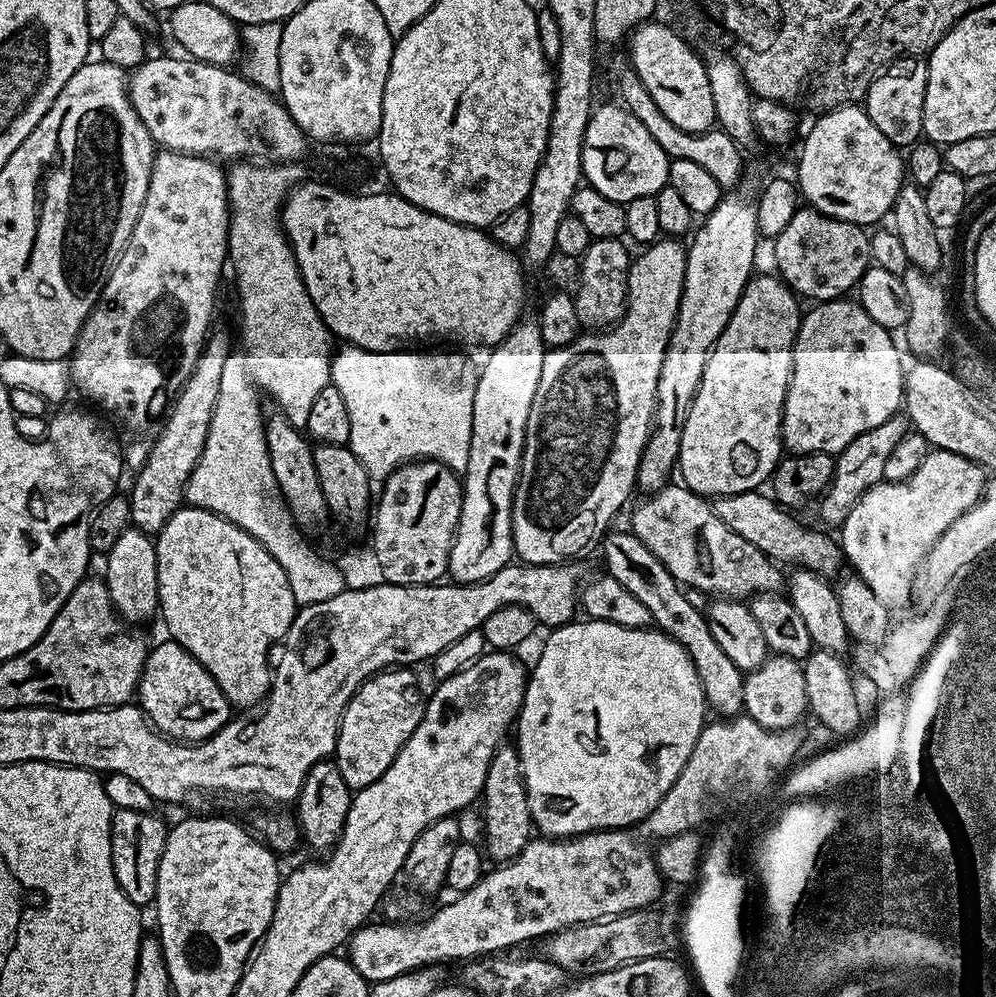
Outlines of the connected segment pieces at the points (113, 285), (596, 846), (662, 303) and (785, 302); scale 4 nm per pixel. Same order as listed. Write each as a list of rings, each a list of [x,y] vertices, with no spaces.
[[[160,150],[153,155],[150,170],[150,186],[146,190],[146,202],[142,202],[142,214],[138,214],[138,222],[134,222],[134,230],[104,283],[104,291],[100,294],[100,303],[93,308],[82,326],[76,347],[70,357],[70,380],[84,396],[89,396],[100,408],[105,408],[116,420],[121,420],[128,428],[148,428],[156,419],[169,411],[170,405],[176,400],[178,393],[187,383],[204,341],[209,335],[208,323],[212,320],[212,307],[216,304],[216,283],[220,280],[220,271],[226,268],[228,260],[228,177],[225,169],[217,161],[207,156],[191,156],[185,152]]]
[[[605,830],[571,838],[532,838],[514,859],[493,867],[493,872],[492,869],[485,871],[473,888],[452,898],[456,900],[449,904],[442,905],[433,914],[432,920],[425,924],[368,922],[357,928],[346,945],[347,959],[364,980],[389,980],[398,978],[398,974],[439,965],[439,960],[470,962],[489,954],[503,953],[500,952],[503,948],[512,948],[539,936],[547,938],[553,932],[573,928],[575,924],[594,924],[597,920],[622,916],[625,912],[647,909],[655,905],[652,903],[660,896],[662,877],[656,867],[653,849],[648,849],[633,834],[630,830]]]
[[[661,238],[655,244],[649,244],[643,249],[644,252],[640,257],[633,259],[628,266],[628,303],[624,309],[624,317],[617,320],[615,325],[609,327],[607,330],[597,331],[595,334],[581,334],[572,341],[571,344],[562,346],[561,348],[554,348],[545,351],[544,361],[542,362],[542,378],[538,378],[538,390],[534,390],[534,403],[530,406],[530,418],[526,422],[526,438],[524,439],[524,449],[522,450],[522,462],[520,463],[520,477],[516,483],[516,493],[512,495],[512,546],[515,555],[519,557],[523,563],[526,564],[563,564],[565,562],[575,561],[575,556],[584,556],[592,547],[599,545],[603,541],[606,533],[613,527],[612,519],[616,516],[616,511],[631,498],[632,492],[636,488],[636,475],[638,474],[638,462],[640,456],[644,453],[644,447],[648,441],[648,433],[652,430],[652,416],[656,413],[656,391],[658,390],[658,374],[662,374],[662,358],[664,351],[668,345],[668,339],[672,333],[672,327],[676,325],[676,315],[680,309],[680,299],[684,293],[684,275],[686,274],[686,262],[688,261],[686,255],[686,248],[679,239],[676,238]]]
[[[753,275],[748,285],[744,287],[742,298],[730,318],[730,322],[722,330],[716,345],[712,347],[712,353],[708,356],[706,366],[702,370],[702,382],[696,391],[696,397],[693,398],[692,404],[688,407],[688,417],[682,430],[682,442],[680,443],[680,459],[678,461],[678,476],[682,481],[683,487],[692,492],[697,492],[705,498],[719,498],[722,496],[733,496],[743,492],[754,492],[761,487],[760,483],[767,481],[775,472],[777,464],[782,459],[782,418],[784,417],[784,403],[786,402],[786,390],[792,377],[792,347],[796,341],[796,335],[800,329],[802,319],[801,301],[795,292],[780,279],[779,275],[772,276]]]

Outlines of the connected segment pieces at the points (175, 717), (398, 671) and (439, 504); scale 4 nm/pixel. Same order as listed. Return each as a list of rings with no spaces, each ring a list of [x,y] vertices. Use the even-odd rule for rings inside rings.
[[[164,638],[157,648],[155,645],[149,651],[140,675],[138,704],[156,731],[181,742],[208,740],[230,719],[230,705],[218,682],[171,638]]]
[[[404,666],[378,672],[357,690],[354,698],[350,698],[340,719],[340,733],[336,739],[334,753],[336,765],[348,788],[359,790],[378,782],[378,778],[382,778],[382,774],[386,774],[390,762],[394,762],[398,750],[402,750],[402,746],[408,741],[410,734],[414,734],[418,722],[422,722],[426,696],[425,693],[420,693],[420,688],[416,685],[416,676],[412,672],[415,671]]]
[[[414,460],[391,472],[382,488],[384,493],[381,496],[379,493],[374,508],[376,537],[370,548],[378,556],[385,581],[389,584],[437,583],[447,573],[452,540],[462,514],[461,477],[437,460]]]

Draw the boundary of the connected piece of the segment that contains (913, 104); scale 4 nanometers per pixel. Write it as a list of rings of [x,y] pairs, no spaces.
[[[919,55],[897,57],[872,81],[865,93],[862,104],[870,122],[890,138],[897,148],[904,150],[924,136],[924,103],[926,102],[926,82],[928,81],[927,59]]]

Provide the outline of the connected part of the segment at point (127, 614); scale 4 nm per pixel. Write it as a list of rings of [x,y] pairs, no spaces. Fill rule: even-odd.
[[[130,526],[120,535],[118,542],[114,542],[105,560],[108,561],[104,564],[102,579],[108,586],[112,604],[119,612],[120,618],[133,626],[140,626],[143,625],[143,620],[155,617],[160,607],[155,539],[149,533]]]

